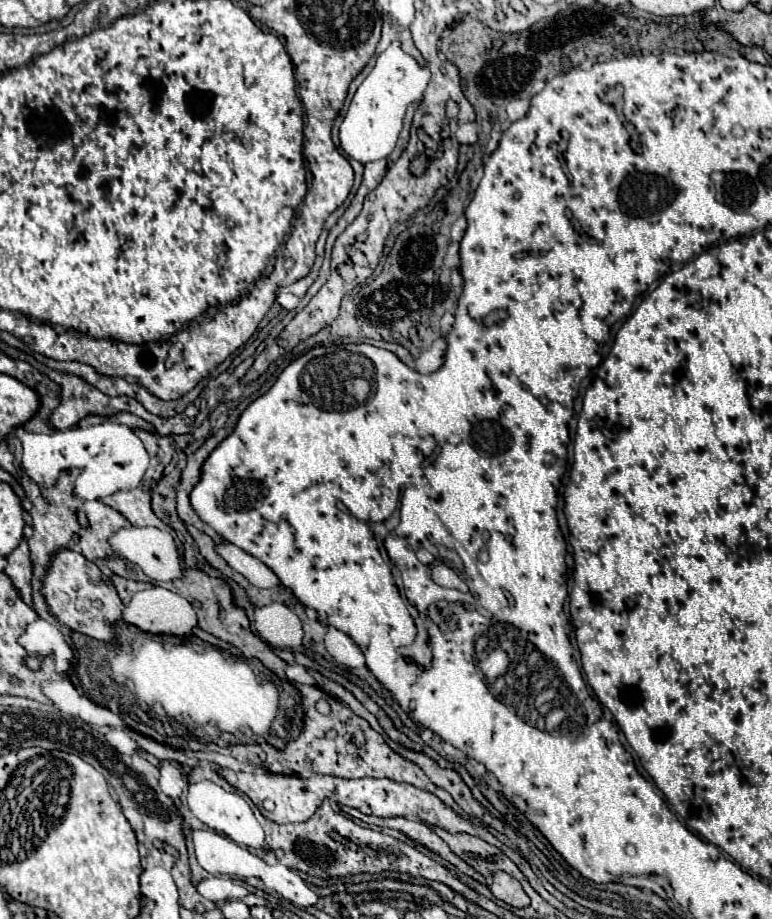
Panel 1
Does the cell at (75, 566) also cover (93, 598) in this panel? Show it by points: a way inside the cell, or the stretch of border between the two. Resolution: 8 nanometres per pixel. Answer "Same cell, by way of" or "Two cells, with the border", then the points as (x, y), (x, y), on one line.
Same cell, by way of (82, 581)

